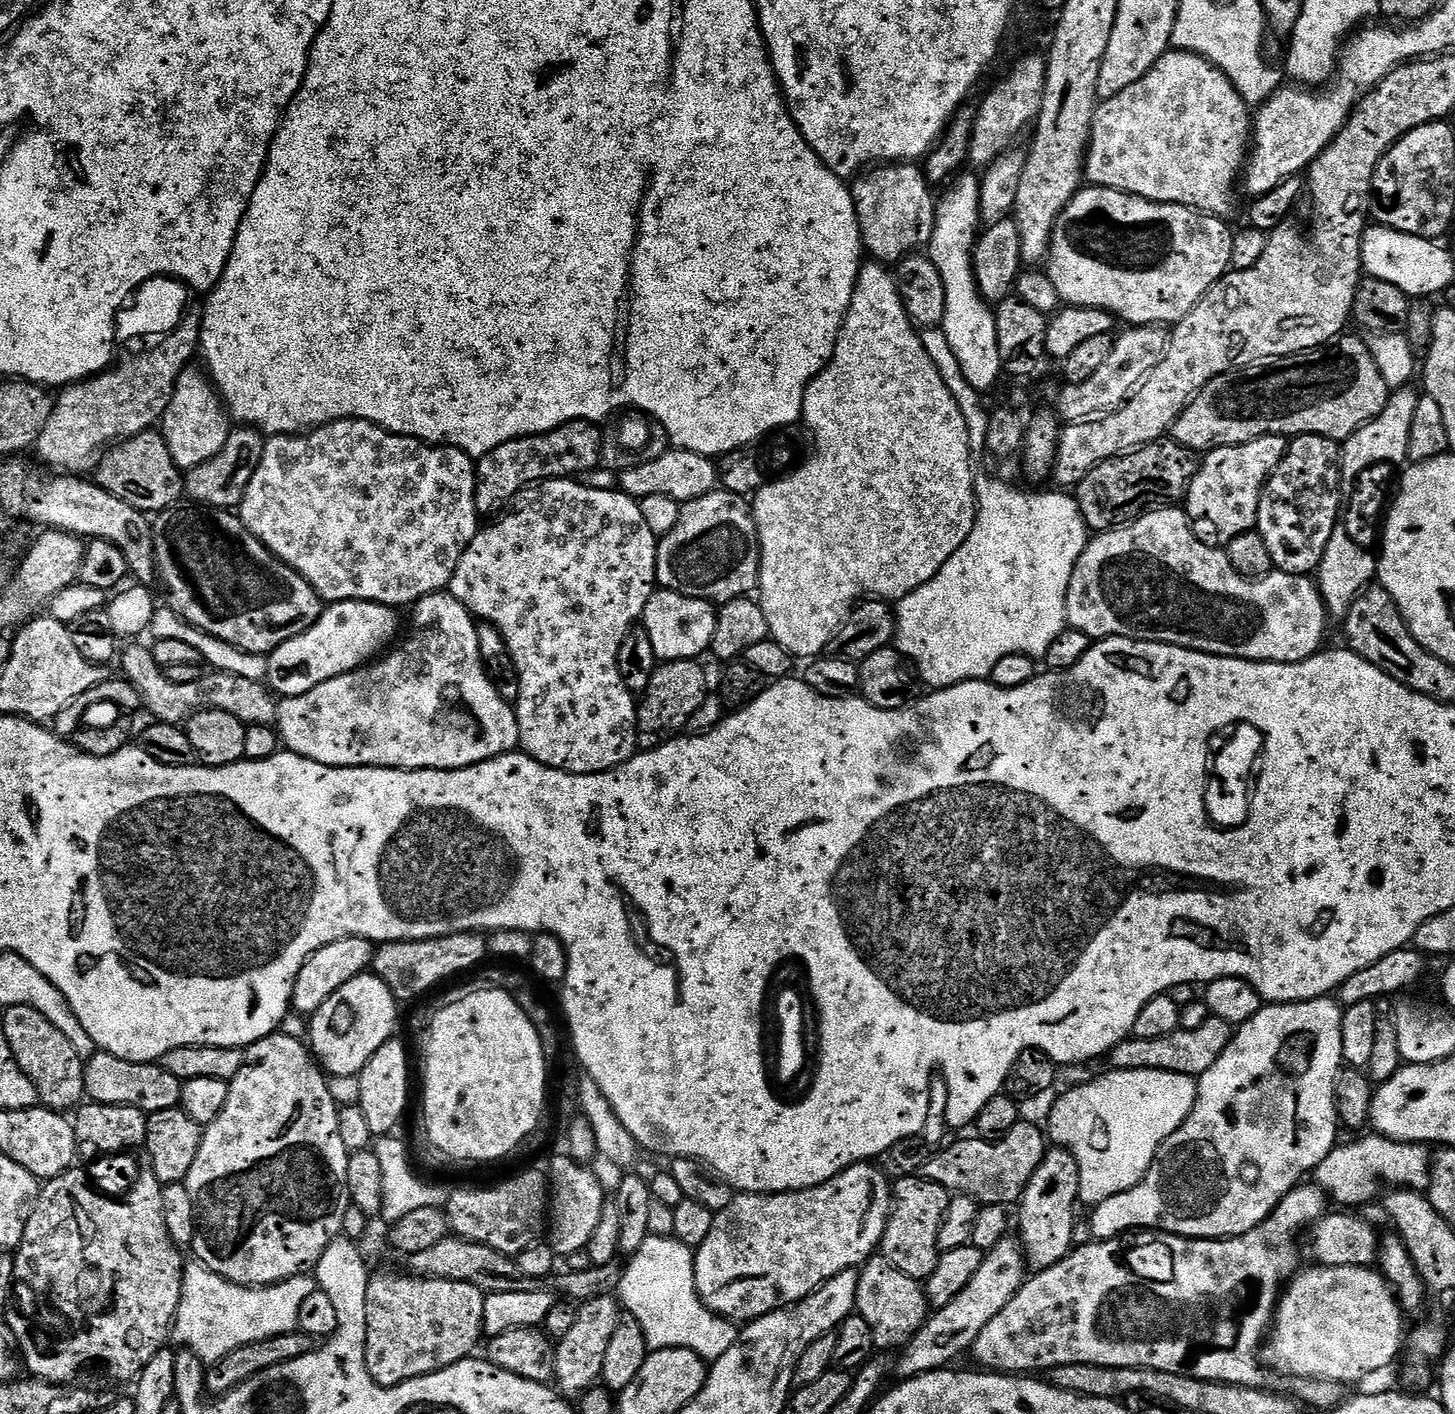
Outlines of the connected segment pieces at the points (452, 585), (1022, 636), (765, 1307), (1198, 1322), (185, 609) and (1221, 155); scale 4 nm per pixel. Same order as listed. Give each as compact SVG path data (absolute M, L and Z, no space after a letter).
M565 478L562 480L545 480L539 485L536 497L525 506L521 512L512 512L509 516L501 518L497 524L492 524L489 528L481 527L477 531L476 537L468 543L466 550L460 554L460 561L454 570L452 580L447 586L447 591L451 592L454 598L458 598L458 602L462 602L462 606L466 606L466 610L471 612L477 621L487 622L504 635L504 641L508 647L508 653L512 655L512 661L516 667L516 673L520 675L520 697L514 701L516 710L516 717L518 718L518 726L520 727L520 742L519 747L523 749L527 756L534 758L538 763L544 764L547 768L557 768L563 772L573 772L575 776L585 776L586 774L594 774L595 772L608 772L612 768L618 767L620 764L627 762L629 758L635 756L638 751L636 742L636 709L638 707L638 700L633 693L628 691L628 687L622 682L622 674L618 666L618 650L622 646L622 642L626 638L626 634L630 629L643 617L646 610L646 602L650 602L654 585L656 584L656 546L658 538L650 530L650 526L646 526L646 518L642 518L642 510L639 503L633 500L632 497L626 495L625 492L619 490L594 490L587 489L582 486L576 478Z
M977 471L974 476L974 487L976 490L976 521L974 530L970 530L970 538L954 550L954 554L918 590L906 594L895 605L896 613L896 638L895 647L901 656L909 661L911 667L915 669L920 676L929 685L929 689L949 688L955 684L961 684L967 680L988 680L994 666L1002 661L1007 655L1024 655L1031 658L1042 658L1050 650L1054 643L1054 638L1062 634L1068 623L1068 591L1070 590L1070 578L1074 574L1074 566L1078 558L1084 553L1084 547L1088 545L1090 539L1090 529L1088 523L1082 518L1082 510L1078 506L1075 495L1069 494L1064 490L1055 490L1056 492L1019 492L1016 488L1011 488L1003 478L997 478L984 472Z
M872 1162L852 1164L826 1183L801 1192L733 1195L730 1206L716 1213L706 1242L694 1252L700 1301L733 1322L751 1322L775 1308L795 1304L834 1274L842 1274L847 1268L859 1269L880 1248L893 1203L894 1188L889 1177Z
M1315 1182L1301 1183L1290 1194L1286 1194L1286 1198L1282 1198L1282 1202L1278 1202L1278 1206L1266 1220L1263 1220L1260 1225L1254 1230L1250 1230L1241 1236L1229 1236L1222 1240L1198 1240L1190 1236L1176 1236L1173 1232L1157 1232L1155 1230L1133 1230L1127 1234L1115 1236L1113 1240L1096 1240L1092 1244L1084 1244L1073 1247L1069 1252L1067 1258L1062 1262L1058 1262L1054 1266L1050 1266L1046 1270L1036 1272L1029 1275L1024 1281L1024 1285L1014 1294L1014 1298L1010 1298L1010 1302L998 1314L994 1314L994 1319L987 1324L982 1330L982 1334L978 1334L978 1338L972 1343L970 1349L971 1355L976 1355L976 1360L981 1369L991 1370L996 1374L1036 1374L1039 1368L1051 1370L1062 1366L1063 1364L1093 1364L1094 1366L1130 1366L1131 1368L1149 1368L1150 1370L1166 1370L1170 1374L1186 1374L1190 1378L1198 1378L1206 1382L1222 1382L1223 1384L1237 1384L1238 1386L1246 1386L1247 1388L1264 1388L1267 1385L1269 1369L1262 1363L1262 1345L1265 1343L1266 1337L1269 1335L1270 1329L1274 1324L1274 1317L1278 1307L1278 1301L1282 1295L1282 1289L1285 1287L1287 1281L1291 1280L1296 1275L1300 1264L1300 1252L1296 1249L1296 1235L1299 1234L1300 1228L1307 1229L1309 1226L1316 1223L1321 1216L1329 1211L1330 1200L1323 1189L1319 1188Z
M177 502L155 517L152 541L156 555L159 583L168 595L167 607L190 626L226 642L243 652L268 656L282 642L298 638L318 622L325 601L302 574L279 560L266 545L247 528L235 511L206 508L195 502Z
M1169 50L1165 52L1162 58L1158 58L1158 62L1152 69L1146 73L1142 78L1138 78L1138 82L1134 82L1134 86L1126 86L1126 90L1122 90L1122 94L1114 94L1114 98L1097 103L1096 113L1092 119L1092 139L1088 145L1088 154L1084 157L1084 175L1089 185L1097 188L1113 188L1119 192L1129 192L1132 196L1141 196L1147 200L1153 200L1156 204L1181 204L1187 208L1195 208L1201 214L1209 216L1218 216L1221 218L1228 218L1228 215L1236 208L1236 188L1238 192L1238 181L1241 179L1242 173L1246 167L1246 161L1250 155L1250 145L1252 144L1252 133L1254 131L1254 116L1250 111L1250 105L1244 101L1238 94L1238 90L1230 82L1230 78L1222 70L1218 70L1206 58L1202 58L1193 52L1186 52L1183 50Z

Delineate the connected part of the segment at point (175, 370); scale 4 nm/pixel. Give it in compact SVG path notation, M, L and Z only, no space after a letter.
M189 311L178 327L157 343L161 344L156 352L119 361L107 372L67 385L55 397L50 422L36 439L34 452L40 455L39 463L60 474L88 474L109 446L155 429L170 406L176 379L191 365L192 355L197 355L201 319L199 311Z

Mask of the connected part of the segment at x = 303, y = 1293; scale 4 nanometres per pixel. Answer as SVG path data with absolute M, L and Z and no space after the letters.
M185 1263L182 1298L174 1321L174 1340L180 1343L181 1349L194 1353L204 1365L217 1364L230 1354L230 1350L297 1331L298 1314L306 1298L316 1291L316 1277L312 1274L291 1276L289 1280L266 1284L263 1288L250 1288L247 1284L231 1284L217 1272L211 1272L205 1264Z

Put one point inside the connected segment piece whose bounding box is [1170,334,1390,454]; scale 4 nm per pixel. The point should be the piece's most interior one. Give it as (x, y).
(1333, 396)

